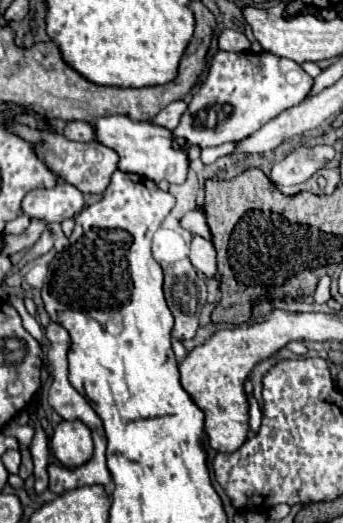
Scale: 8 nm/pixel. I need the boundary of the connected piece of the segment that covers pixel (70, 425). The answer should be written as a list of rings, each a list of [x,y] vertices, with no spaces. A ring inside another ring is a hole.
[[[60,422],[52,436],[52,452],[66,468],[76,468],[92,458],[92,436],[84,422]]]

